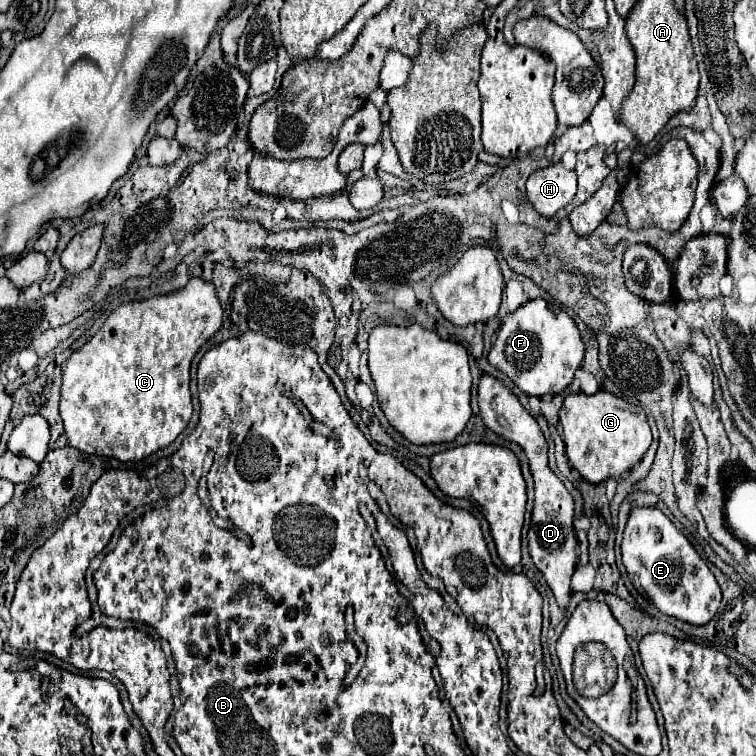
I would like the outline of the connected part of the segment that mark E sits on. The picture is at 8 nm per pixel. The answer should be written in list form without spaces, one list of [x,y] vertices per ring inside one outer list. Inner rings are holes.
[[[632,509],[622,539],[622,563],[634,587],[648,595],[662,613],[692,625],[706,625],[716,615],[722,595],[714,573],[696,553],[692,543],[660,509]]]

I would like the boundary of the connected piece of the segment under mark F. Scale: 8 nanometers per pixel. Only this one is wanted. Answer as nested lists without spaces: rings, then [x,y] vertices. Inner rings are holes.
[[[532,299],[508,313],[498,329],[498,337],[488,353],[488,361],[504,371],[526,395],[560,393],[582,365],[584,343],[570,315],[562,309],[552,309],[544,299]]]

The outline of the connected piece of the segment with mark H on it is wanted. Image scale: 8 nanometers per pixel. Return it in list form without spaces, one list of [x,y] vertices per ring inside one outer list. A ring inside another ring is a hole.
[[[562,161],[534,171],[526,181],[526,195],[534,209],[552,217],[576,195],[576,171],[566,169]]]

